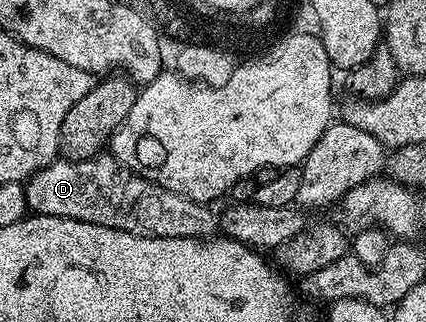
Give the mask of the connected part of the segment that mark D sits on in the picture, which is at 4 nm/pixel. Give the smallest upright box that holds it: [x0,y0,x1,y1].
[25,153,219,239]

